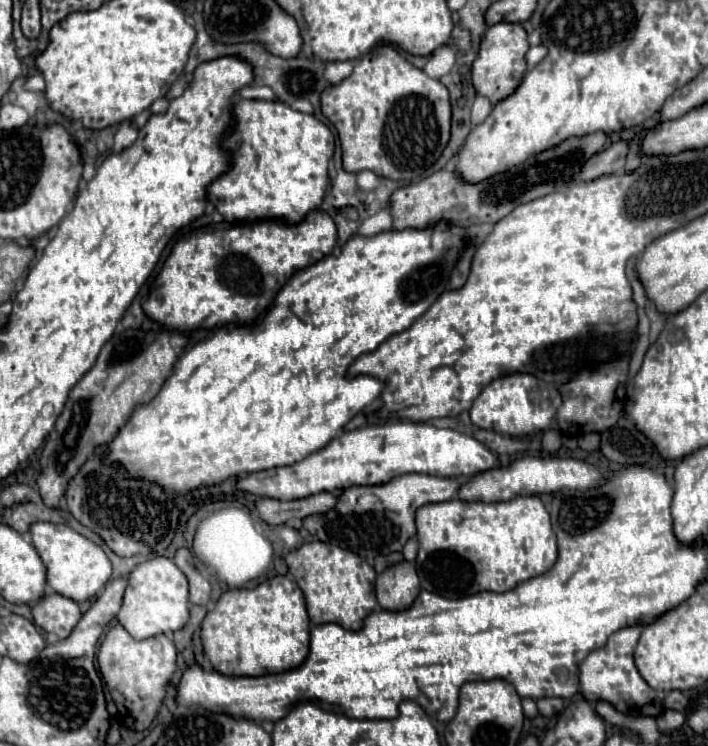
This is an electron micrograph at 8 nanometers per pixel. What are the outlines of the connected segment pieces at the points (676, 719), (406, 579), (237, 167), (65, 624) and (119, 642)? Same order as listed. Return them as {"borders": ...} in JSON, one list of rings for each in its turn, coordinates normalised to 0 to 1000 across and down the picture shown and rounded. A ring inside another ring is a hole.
{"borders":[[[[941,950],[934,962],[934,979],[960,977],[969,966],[969,961],[963,954]]],[[[564,753],[541,764],[530,777],[532,807],[541,818],[572,818],[592,796],[592,772],[583,753]]],[[[338,134],[329,145],[332,172],[318,182],[315,198],[329,209],[329,223],[309,236],[292,255],[295,271],[315,287],[318,298],[332,300],[343,295],[383,295],[397,292],[403,300],[422,300],[439,282],[451,279],[465,252],[465,214],[473,201],[468,174],[445,155],[425,153],[397,134]]],[[[75,794],[75,796],[64,796],[47,815],[47,831],[55,842],[61,842],[64,847],[72,847],[72,850],[81,850],[83,855],[95,855],[97,847],[106,842],[106,836],[112,834],[114,828],[114,818],[112,812]]],[[[162,836],[151,847],[140,869],[137,887],[160,941],[165,944],[165,949],[168,949],[168,941],[179,949],[179,952],[168,952],[171,965],[177,965],[177,971],[191,979],[210,976],[233,933],[233,920],[247,901],[250,871],[242,855],[236,850],[227,850],[205,858],[191,858],[171,836]]]]}

